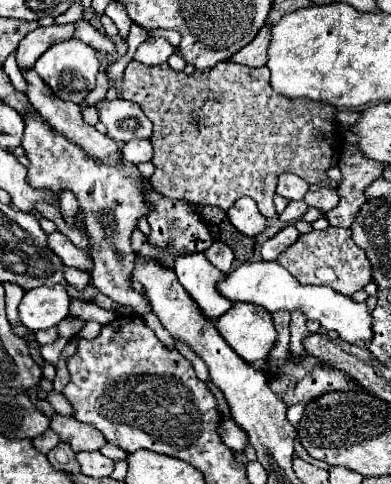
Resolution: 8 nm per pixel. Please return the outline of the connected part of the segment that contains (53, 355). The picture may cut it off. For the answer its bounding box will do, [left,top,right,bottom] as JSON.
[40,336,66,366]

